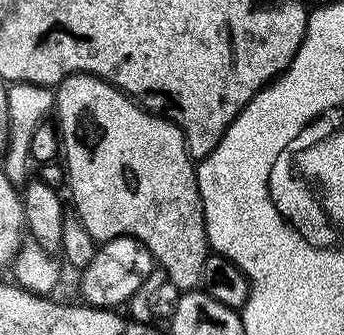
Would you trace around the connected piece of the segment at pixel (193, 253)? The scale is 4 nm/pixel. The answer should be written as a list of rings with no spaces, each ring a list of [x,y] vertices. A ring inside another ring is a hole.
[[[71,75],[67,79],[62,79],[55,91],[54,114],[59,114],[57,130],[61,136],[61,151],[65,156],[66,182],[71,189],[71,199],[75,202],[74,214],[77,216],[79,224],[97,241],[104,241],[123,236],[131,236],[139,239],[148,247],[148,253],[152,260],[159,262],[158,270],[165,276],[168,284],[180,287],[180,292],[186,293],[196,290],[201,284],[201,269],[205,269],[205,261],[209,254],[209,244],[207,241],[207,226],[205,225],[205,213],[203,212],[203,202],[199,192],[199,176],[196,164],[193,162],[191,154],[187,151],[187,142],[181,133],[181,129],[172,123],[170,119],[152,113],[146,107],[140,107],[130,95],[119,91],[111,83],[99,79],[95,75]]]

